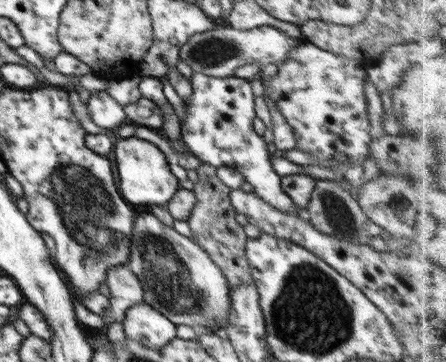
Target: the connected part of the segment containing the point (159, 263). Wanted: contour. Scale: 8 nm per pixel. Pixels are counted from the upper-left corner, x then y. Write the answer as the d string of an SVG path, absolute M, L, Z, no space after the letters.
M143 214L135 218L130 239L127 266L139 278L144 289L144 301L176 326L186 324L197 331L204 328L228 331L235 315L229 297L229 284L210 255L192 239L180 235L156 216Z

